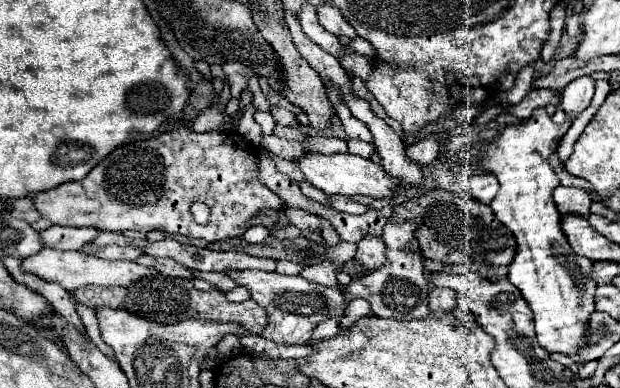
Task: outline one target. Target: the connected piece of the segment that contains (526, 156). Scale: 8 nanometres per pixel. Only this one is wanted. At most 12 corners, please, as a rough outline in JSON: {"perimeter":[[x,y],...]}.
{"perimeter":[[536,109],[476,165],[516,237],[508,281],[546,351],[574,359],[594,311],[548,163],[571,126]]}

